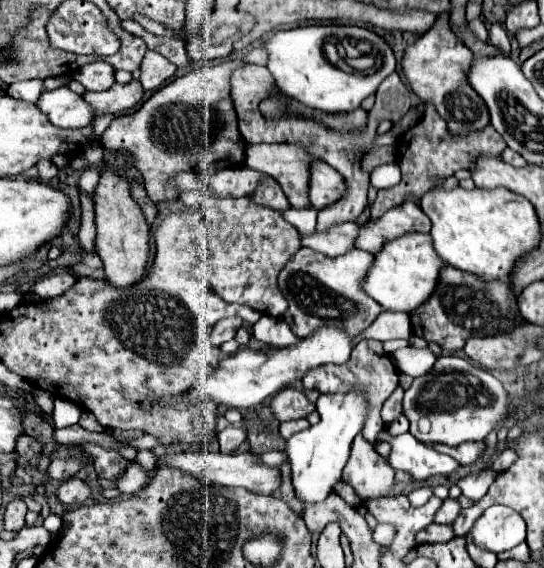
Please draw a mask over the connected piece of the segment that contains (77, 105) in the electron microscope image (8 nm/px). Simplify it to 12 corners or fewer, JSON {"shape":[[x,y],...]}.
{"shape":[[68,88],[40,94],[36,108],[60,128],[84,128],[92,108]]}

